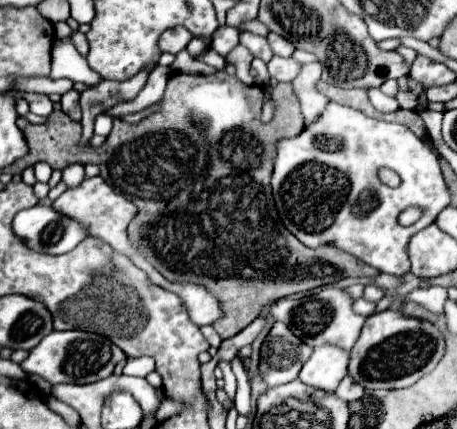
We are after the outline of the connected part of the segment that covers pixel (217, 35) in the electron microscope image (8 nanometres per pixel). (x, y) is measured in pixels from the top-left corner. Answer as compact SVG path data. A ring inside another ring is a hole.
M220 26L220 28L212 34L212 48L214 48L220 56L228 56L228 52L238 44L238 36L240 36L240 30L238 30L238 28Z

